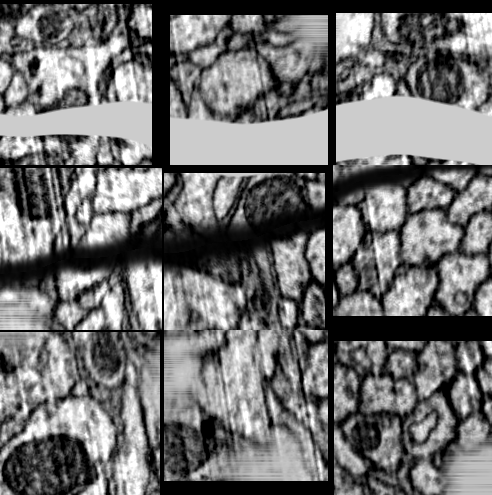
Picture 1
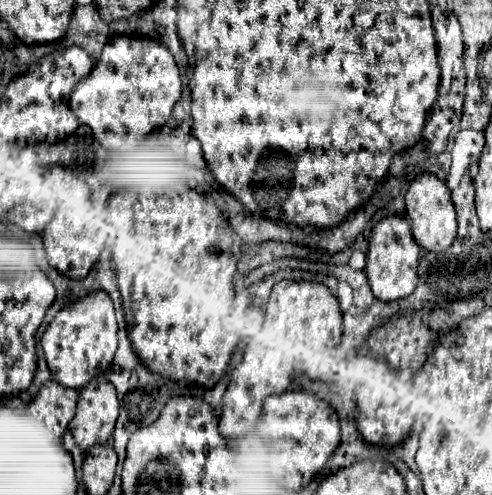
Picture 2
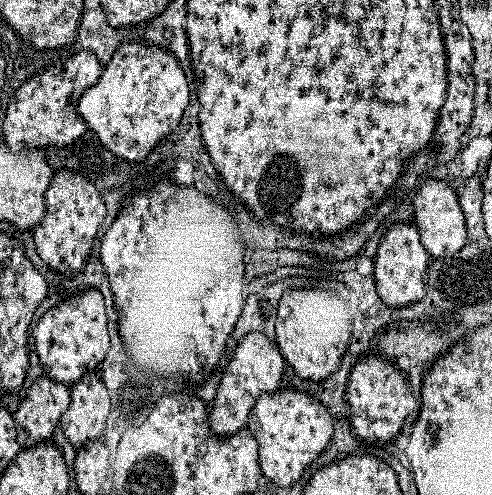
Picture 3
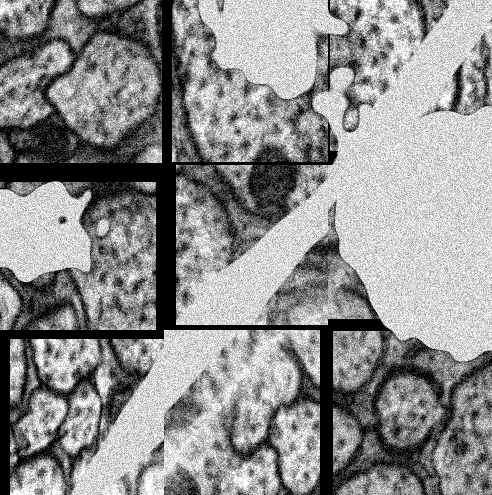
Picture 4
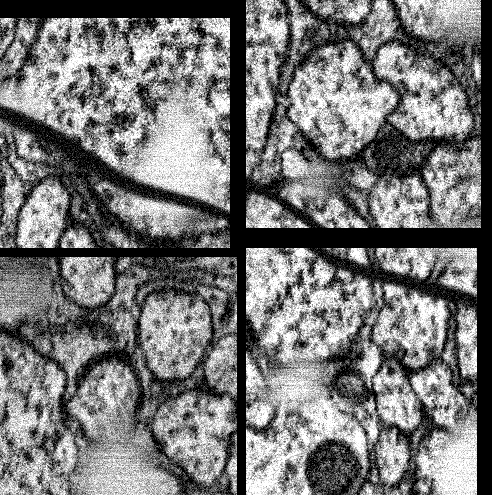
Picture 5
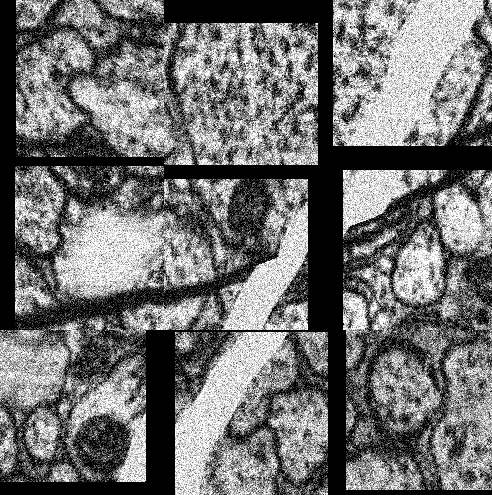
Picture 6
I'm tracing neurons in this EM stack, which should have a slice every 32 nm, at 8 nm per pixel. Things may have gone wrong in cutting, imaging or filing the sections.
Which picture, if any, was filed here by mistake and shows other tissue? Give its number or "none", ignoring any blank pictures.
1

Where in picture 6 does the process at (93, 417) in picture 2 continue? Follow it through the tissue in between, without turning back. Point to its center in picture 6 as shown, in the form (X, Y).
(43, 381)

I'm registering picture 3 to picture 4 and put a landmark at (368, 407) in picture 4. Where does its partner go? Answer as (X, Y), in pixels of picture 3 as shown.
(339, 397)

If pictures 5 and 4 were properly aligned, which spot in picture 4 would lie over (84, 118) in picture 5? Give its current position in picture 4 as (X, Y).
(361, 59)

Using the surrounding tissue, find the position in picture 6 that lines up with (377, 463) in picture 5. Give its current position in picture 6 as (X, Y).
(56, 439)

